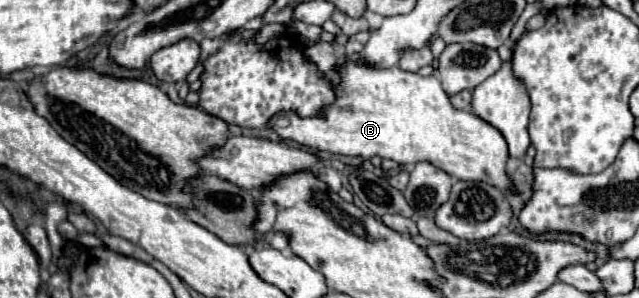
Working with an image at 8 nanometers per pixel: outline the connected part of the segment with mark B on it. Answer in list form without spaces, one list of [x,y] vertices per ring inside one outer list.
[[[346,59],[344,65],[334,65],[334,71],[340,75],[340,83],[332,83],[334,89],[334,103],[320,109],[314,117],[300,117],[296,111],[280,111],[270,117],[270,129],[276,131],[282,139],[292,139],[304,147],[316,149],[316,151],[328,151],[336,155],[346,157],[382,157],[382,159],[394,159],[398,163],[432,163],[434,167],[446,171],[448,175],[454,175],[462,181],[484,181],[496,187],[506,189],[510,183],[510,177],[506,173],[506,161],[508,161],[508,147],[500,131],[490,127],[486,121],[478,119],[470,111],[456,111],[446,91],[440,85],[440,79],[436,75],[422,77],[418,73],[404,71],[400,67],[374,67],[374,65],[362,65],[356,59]]]

